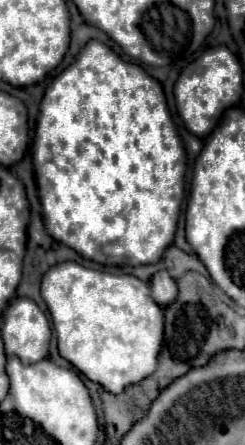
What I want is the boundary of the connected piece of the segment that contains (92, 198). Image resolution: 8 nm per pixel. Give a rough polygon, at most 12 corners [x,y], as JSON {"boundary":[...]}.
{"boundary":[[90,40],[46,90],[46,230],[108,266],[172,244],[159,82]]}

